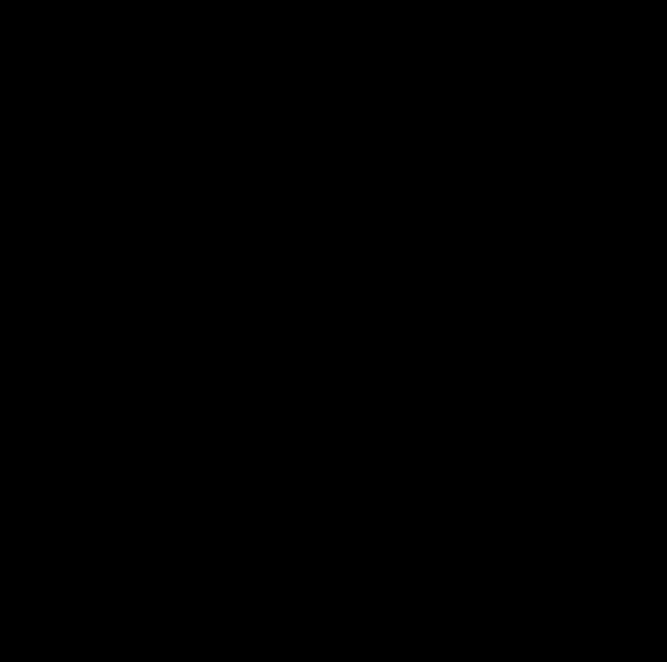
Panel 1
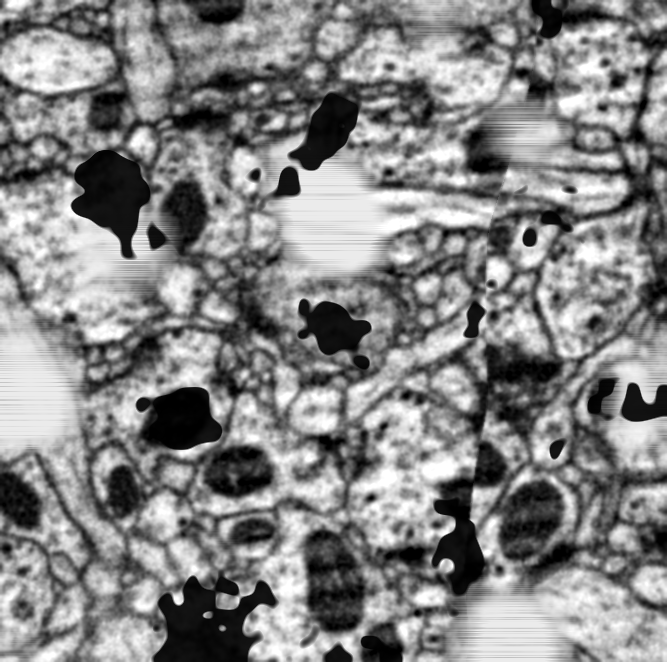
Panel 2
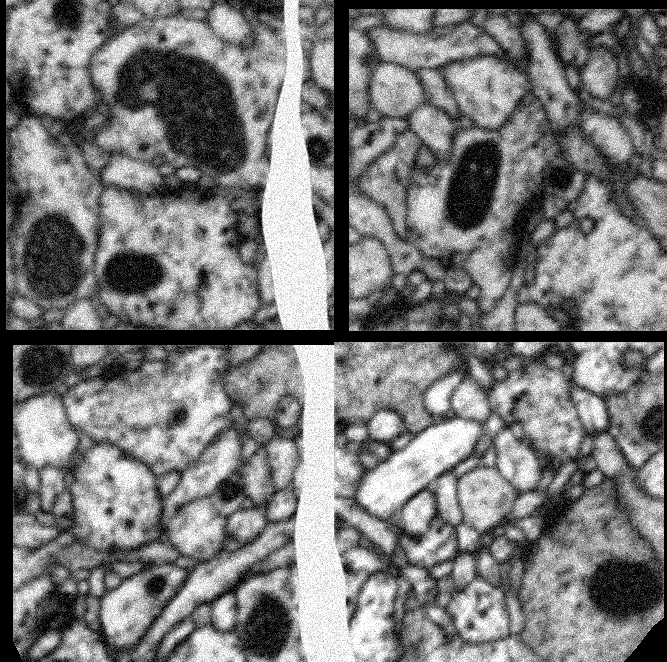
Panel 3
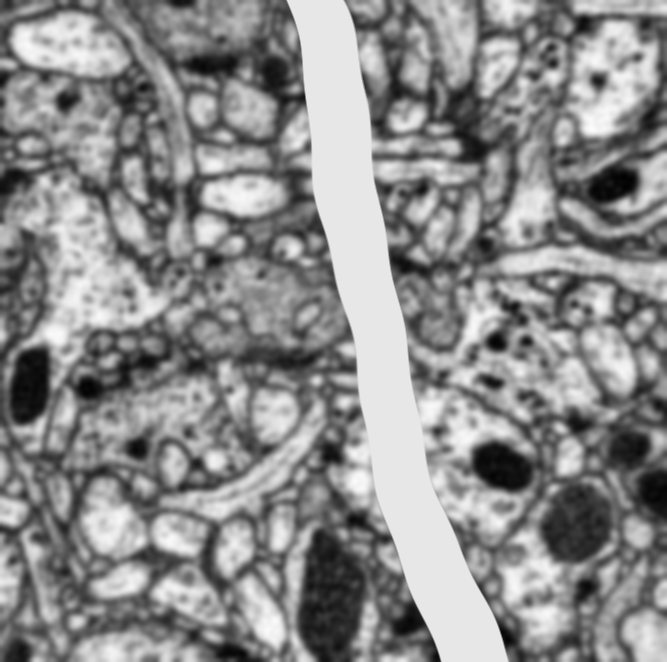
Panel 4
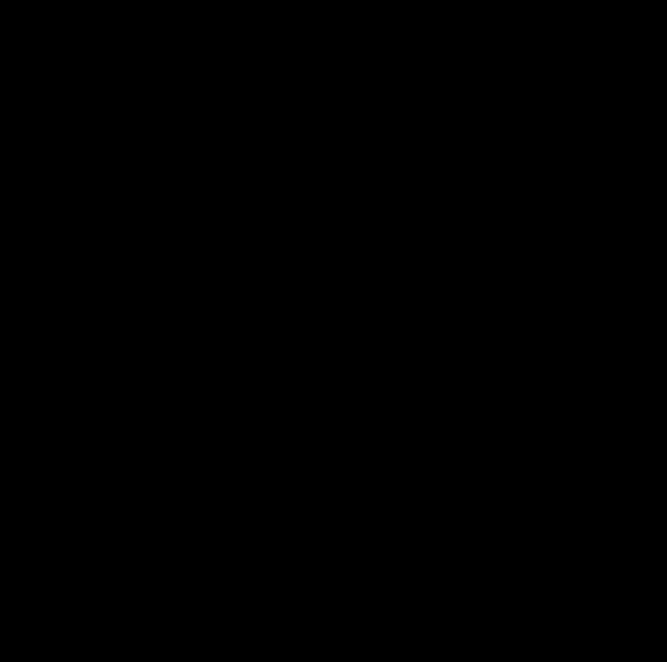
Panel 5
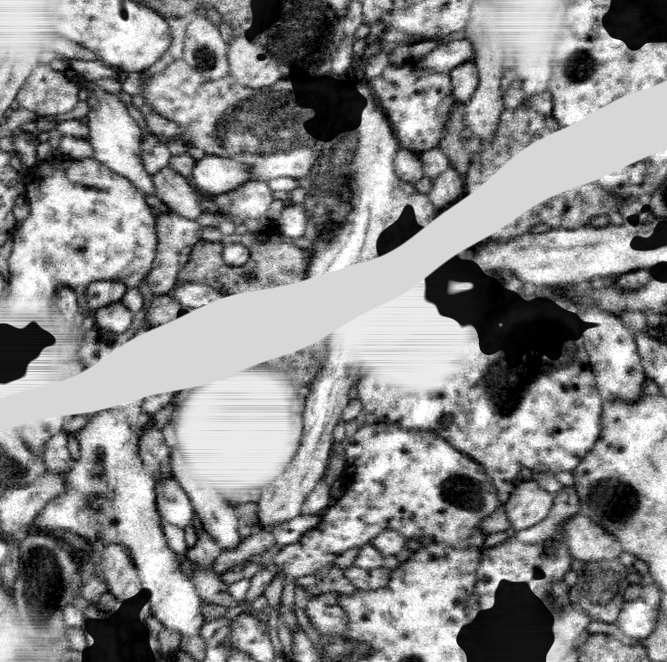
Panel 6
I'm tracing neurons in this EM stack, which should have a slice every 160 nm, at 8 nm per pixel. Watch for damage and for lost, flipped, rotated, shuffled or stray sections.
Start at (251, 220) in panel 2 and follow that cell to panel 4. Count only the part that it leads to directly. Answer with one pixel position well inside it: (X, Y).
(208, 230)

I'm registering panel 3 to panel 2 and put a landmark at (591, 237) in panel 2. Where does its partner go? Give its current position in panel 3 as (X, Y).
(142, 538)

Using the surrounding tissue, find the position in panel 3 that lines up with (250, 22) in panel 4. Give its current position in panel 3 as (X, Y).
(540, 580)

